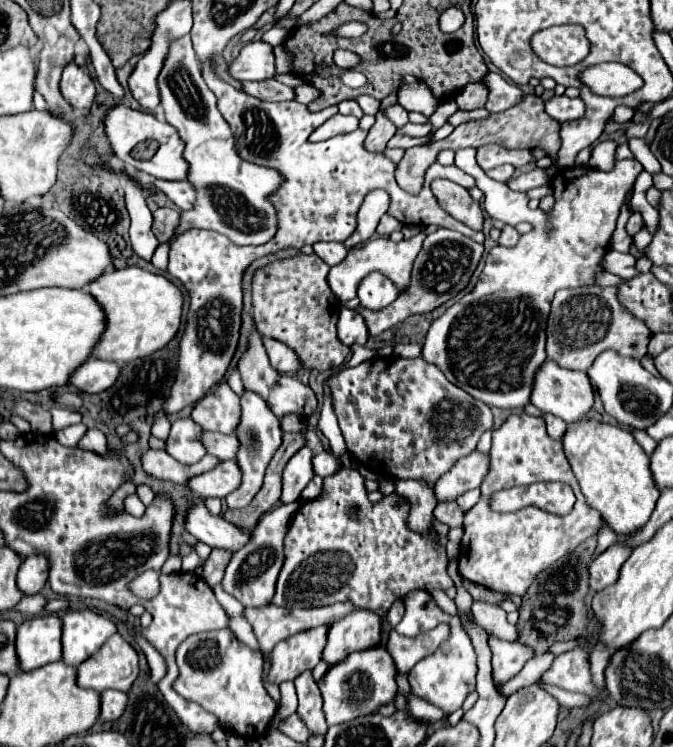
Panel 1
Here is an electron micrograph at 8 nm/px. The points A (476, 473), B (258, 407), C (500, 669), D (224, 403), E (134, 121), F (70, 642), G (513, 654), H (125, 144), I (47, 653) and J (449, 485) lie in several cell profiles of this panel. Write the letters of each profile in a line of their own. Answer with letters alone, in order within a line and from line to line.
A J
B
C G
D
E H
F
I

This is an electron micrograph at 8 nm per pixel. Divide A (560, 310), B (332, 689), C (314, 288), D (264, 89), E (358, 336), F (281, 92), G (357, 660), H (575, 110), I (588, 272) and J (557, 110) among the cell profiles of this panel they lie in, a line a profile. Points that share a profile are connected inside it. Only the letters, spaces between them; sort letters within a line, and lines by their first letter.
A
B G
C
D F
E
H J
I

